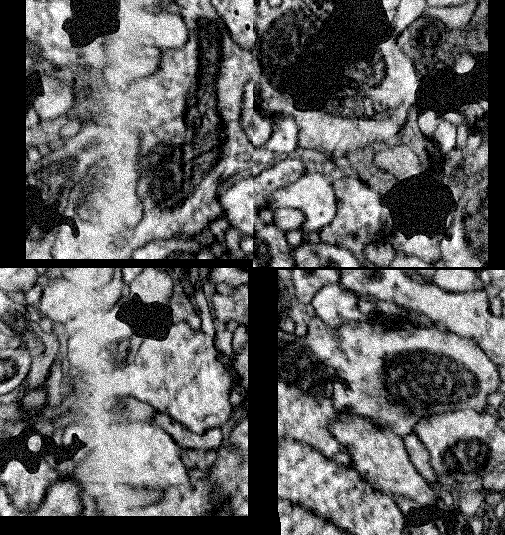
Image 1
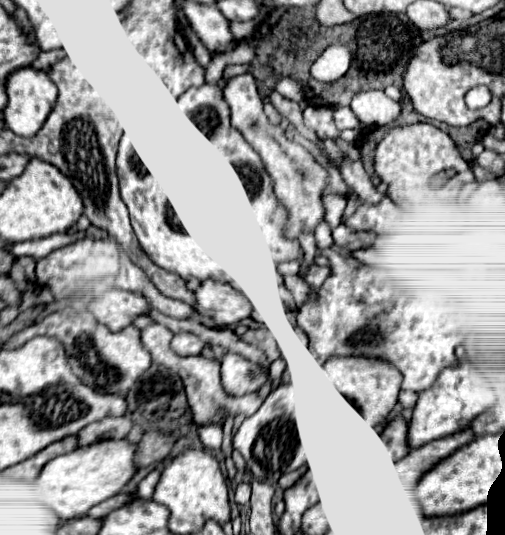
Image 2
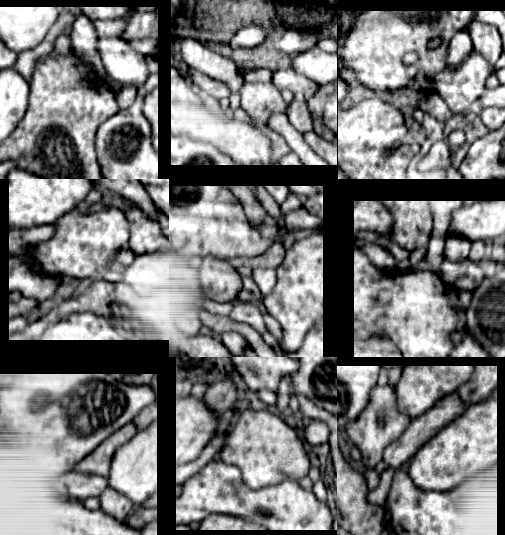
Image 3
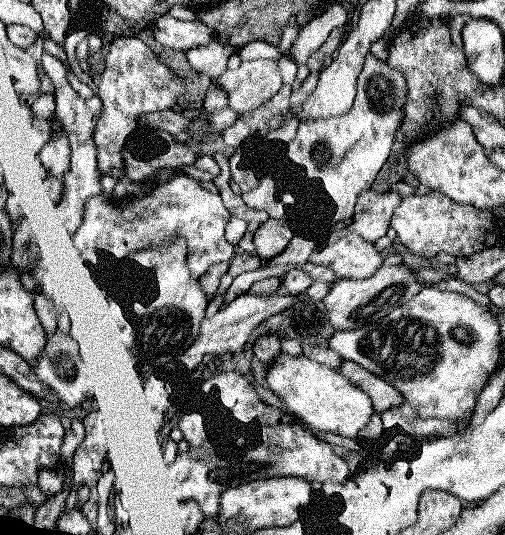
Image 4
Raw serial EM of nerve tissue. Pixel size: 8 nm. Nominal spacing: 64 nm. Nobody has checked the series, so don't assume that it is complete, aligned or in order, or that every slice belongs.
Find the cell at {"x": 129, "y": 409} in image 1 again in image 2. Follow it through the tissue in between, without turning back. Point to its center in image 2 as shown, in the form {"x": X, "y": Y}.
{"x": 110, "y": 428}

